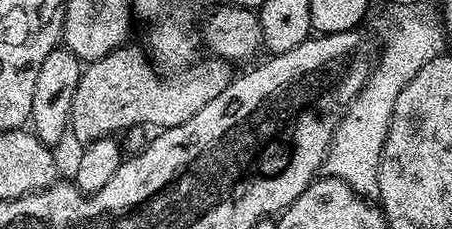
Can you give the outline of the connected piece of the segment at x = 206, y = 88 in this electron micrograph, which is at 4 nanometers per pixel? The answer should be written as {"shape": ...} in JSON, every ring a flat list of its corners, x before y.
{"shape":[[124,46,112,50,107,56,88,63,82,69,79,84,76,86,76,95,72,98,72,110,69,113,70,133,74,134,81,144,116,135,137,124,152,123,165,129,178,127,195,116,196,112,210,103,215,96,219,96,219,92,223,92,223,88,227,88,227,84,235,77,234,67,230,63,213,56,206,58,207,60,195,70,189,68,172,73,169,80,157,74,159,72,156,65,142,47,141,49,131,47]]}

